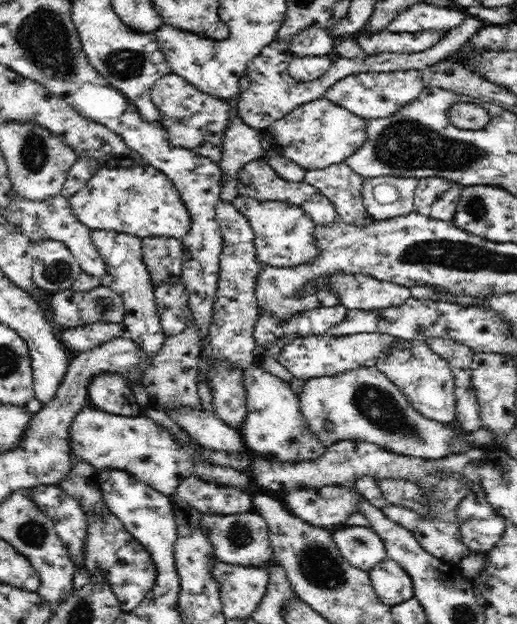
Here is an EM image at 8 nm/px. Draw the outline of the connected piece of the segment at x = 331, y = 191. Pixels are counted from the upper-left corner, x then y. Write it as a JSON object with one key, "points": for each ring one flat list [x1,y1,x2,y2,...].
{"points":[[345,162,325,169,310,169,303,179,317,187,333,204,338,217,348,223,362,225,369,219,361,195,363,179]]}

